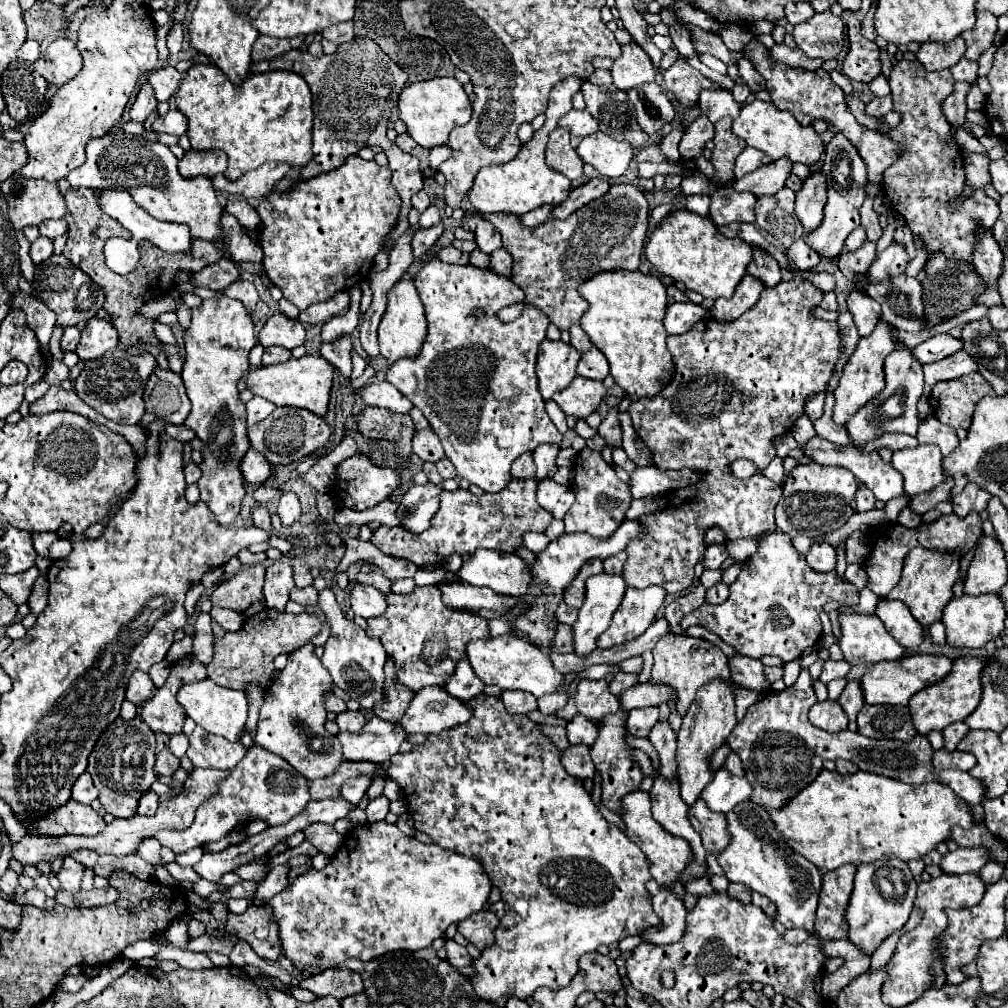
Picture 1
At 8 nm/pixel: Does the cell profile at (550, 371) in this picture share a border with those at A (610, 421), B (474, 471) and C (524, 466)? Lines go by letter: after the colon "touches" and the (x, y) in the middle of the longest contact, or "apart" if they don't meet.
A: apart
B: touches (536, 373)
C: apart

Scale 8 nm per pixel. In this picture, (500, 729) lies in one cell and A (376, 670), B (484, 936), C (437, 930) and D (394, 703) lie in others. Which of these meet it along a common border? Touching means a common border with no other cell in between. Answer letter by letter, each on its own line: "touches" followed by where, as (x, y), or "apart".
A: apart
B: touches (493, 935)
C: touches (466, 856)
D: apart

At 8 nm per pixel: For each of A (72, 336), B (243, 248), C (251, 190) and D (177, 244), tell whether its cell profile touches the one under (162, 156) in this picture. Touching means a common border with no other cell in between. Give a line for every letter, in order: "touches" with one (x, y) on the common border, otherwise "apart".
A: apart
B: touches (222, 231)
C: touches (213, 187)
D: touches (148, 211)

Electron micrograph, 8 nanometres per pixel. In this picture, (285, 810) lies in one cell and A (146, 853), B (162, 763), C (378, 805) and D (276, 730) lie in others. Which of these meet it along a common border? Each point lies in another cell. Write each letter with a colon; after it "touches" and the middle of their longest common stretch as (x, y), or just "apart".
A: touches (157, 840)
B: apart
C: apart
D: touches (284, 760)

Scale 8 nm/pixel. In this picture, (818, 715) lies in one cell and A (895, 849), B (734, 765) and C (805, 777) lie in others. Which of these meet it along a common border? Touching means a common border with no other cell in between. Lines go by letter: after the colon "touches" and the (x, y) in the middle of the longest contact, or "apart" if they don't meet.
A: apart
B: apart
C: touches (820, 728)

